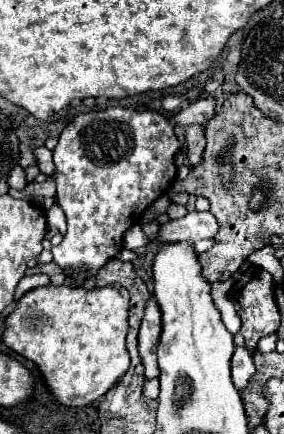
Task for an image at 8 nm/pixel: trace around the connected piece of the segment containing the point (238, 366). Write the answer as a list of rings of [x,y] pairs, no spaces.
[[[236,347],[232,355],[232,381],[242,393],[248,389],[254,373],[256,373],[256,365],[254,365],[252,353],[248,349]]]

